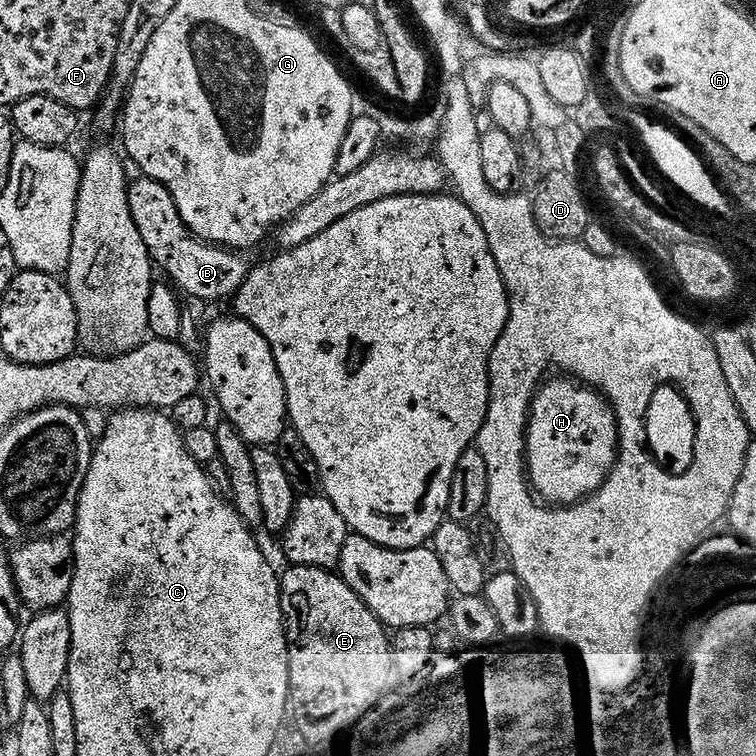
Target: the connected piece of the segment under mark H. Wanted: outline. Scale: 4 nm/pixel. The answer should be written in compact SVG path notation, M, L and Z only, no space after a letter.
M568 373L560 379L564 380L545 383L531 405L525 435L526 472L535 491L552 484L552 508L581 508L608 477L618 446L616 426L621 417L610 410L610 400L605 400L608 392L598 395Z

